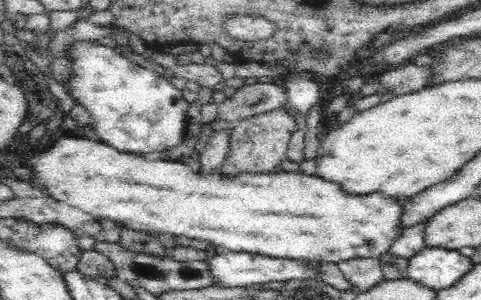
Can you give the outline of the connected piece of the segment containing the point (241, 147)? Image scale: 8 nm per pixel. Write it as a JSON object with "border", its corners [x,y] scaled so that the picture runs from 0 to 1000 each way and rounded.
{"border":[[[590,360],[528,380],[493,403],[480,420],[476,510],[466,530],[459,573],[474,587],[491,587],[499,573],[570,573],[582,567],[582,543],[597,530],[595,503],[607,443],[615,433],[615,407],[607,373]]]}

